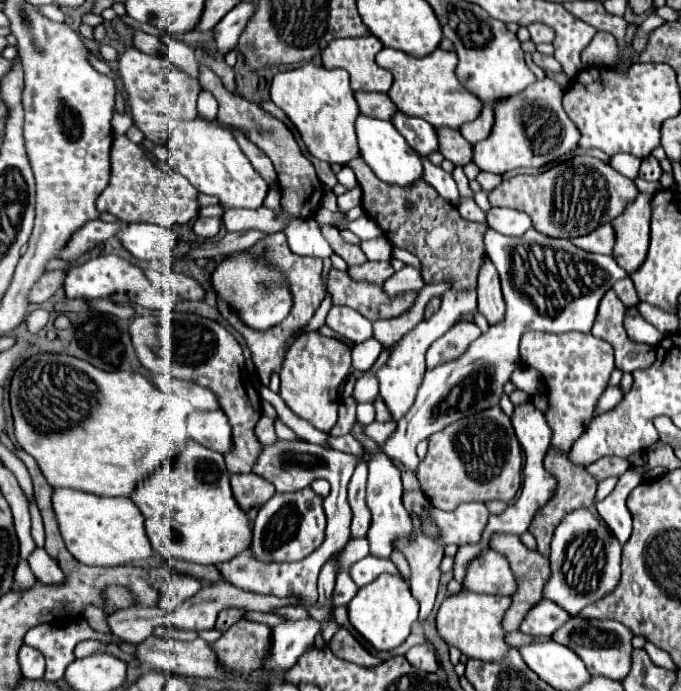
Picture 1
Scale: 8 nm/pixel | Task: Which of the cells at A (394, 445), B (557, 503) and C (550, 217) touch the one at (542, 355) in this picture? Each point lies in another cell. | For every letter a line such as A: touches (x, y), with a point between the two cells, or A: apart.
A: touches (545, 330)
B: touches (557, 451)
C: apart

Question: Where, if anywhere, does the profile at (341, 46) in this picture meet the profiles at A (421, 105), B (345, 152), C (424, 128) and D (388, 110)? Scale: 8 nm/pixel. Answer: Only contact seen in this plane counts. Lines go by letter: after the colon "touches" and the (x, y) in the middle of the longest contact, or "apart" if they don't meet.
A: touches (385, 69)
B: touches (345, 71)
C: apart
D: touches (371, 91)

